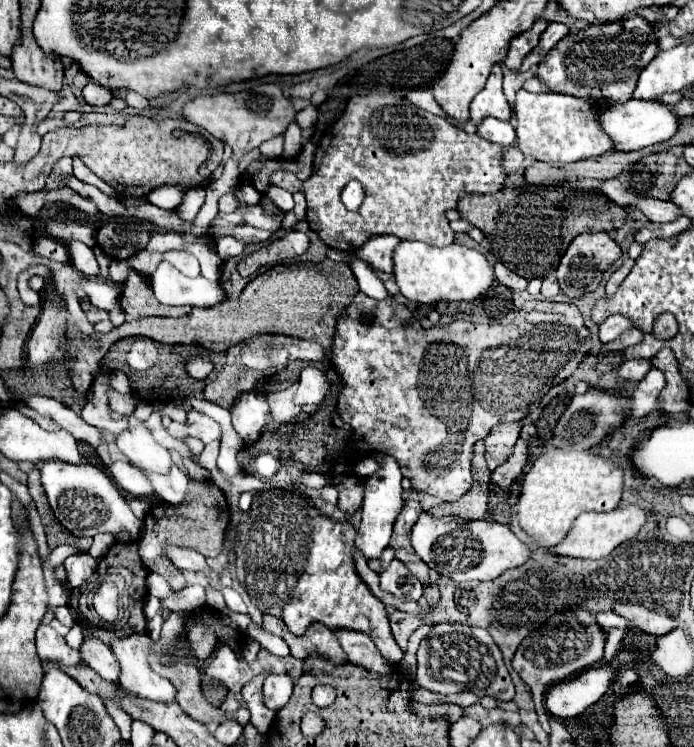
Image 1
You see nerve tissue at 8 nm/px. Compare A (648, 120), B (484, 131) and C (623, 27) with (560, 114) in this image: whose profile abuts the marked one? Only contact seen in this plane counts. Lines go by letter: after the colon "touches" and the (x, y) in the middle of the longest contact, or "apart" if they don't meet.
A: touches (605, 131)
B: touches (515, 135)
C: touches (572, 95)

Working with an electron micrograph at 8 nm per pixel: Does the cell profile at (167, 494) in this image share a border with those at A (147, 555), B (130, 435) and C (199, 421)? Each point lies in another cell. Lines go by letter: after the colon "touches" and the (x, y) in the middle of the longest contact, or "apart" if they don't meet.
A: touches (179, 504)
B: touches (158, 473)
C: apart

